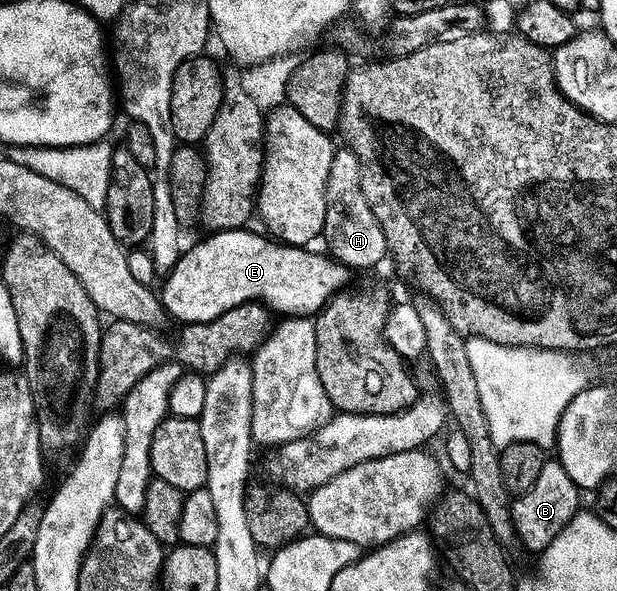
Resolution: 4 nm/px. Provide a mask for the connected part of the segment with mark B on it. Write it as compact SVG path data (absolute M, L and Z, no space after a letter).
M546 461L539 480L531 492L520 495L513 503L513 523L517 529L518 543L529 550L545 551L555 539L564 532L575 515L582 513L581 497L583 491L578 487L561 461Z

